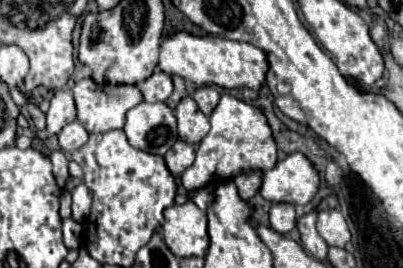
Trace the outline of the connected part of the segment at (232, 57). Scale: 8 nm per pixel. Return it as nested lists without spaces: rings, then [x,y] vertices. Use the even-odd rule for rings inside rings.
[[[178,31],[174,35],[168,35],[162,39],[160,45],[160,61],[158,67],[160,71],[168,75],[178,75],[198,87],[202,85],[218,85],[226,89],[240,89],[240,87],[250,87],[250,89],[260,89],[264,83],[264,75],[268,71],[268,61],[266,55],[242,41],[230,41],[218,35],[208,35],[208,37],[196,37],[186,31]]]

